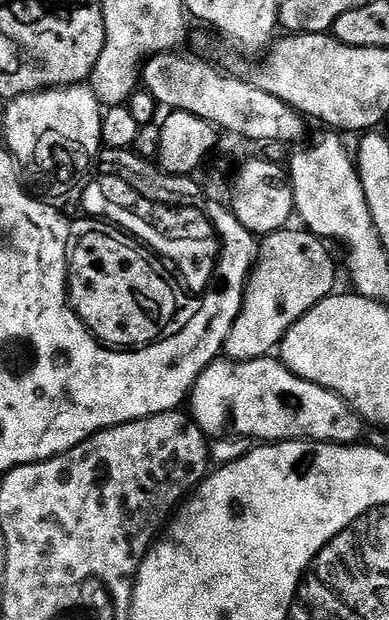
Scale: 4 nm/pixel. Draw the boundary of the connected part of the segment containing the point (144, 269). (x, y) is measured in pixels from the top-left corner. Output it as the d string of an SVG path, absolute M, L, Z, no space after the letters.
M83 220L75 231L79 231L79 235L87 235L87 239L75 247L75 252L67 256L67 298L75 316L100 343L112 349L138 348L163 325L163 319L159 321L159 311L155 311L155 297L151 297L151 267L164 263L161 249L156 245L153 250L144 250L144 246L138 245L135 239L119 239L113 229L98 221Z

